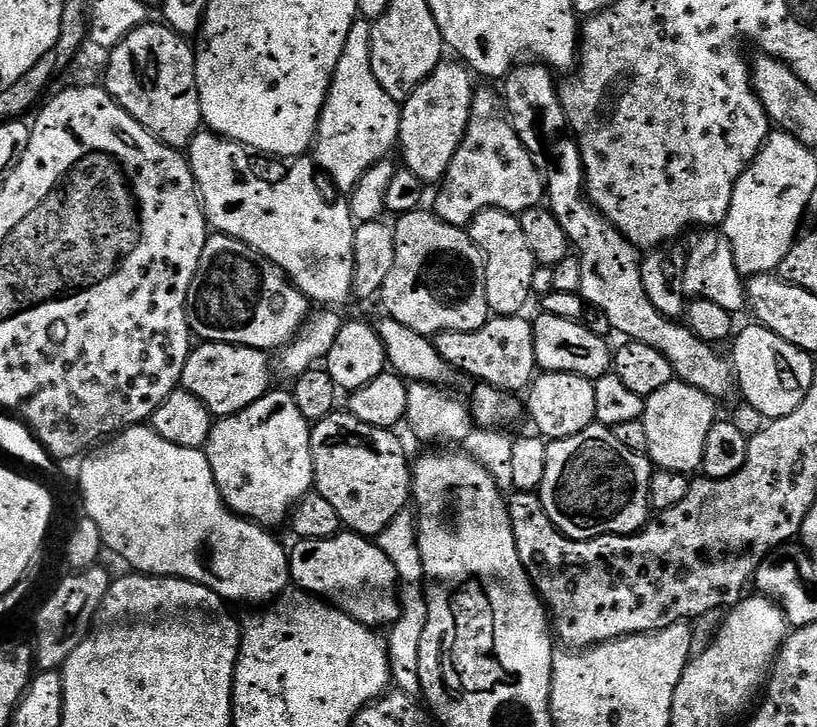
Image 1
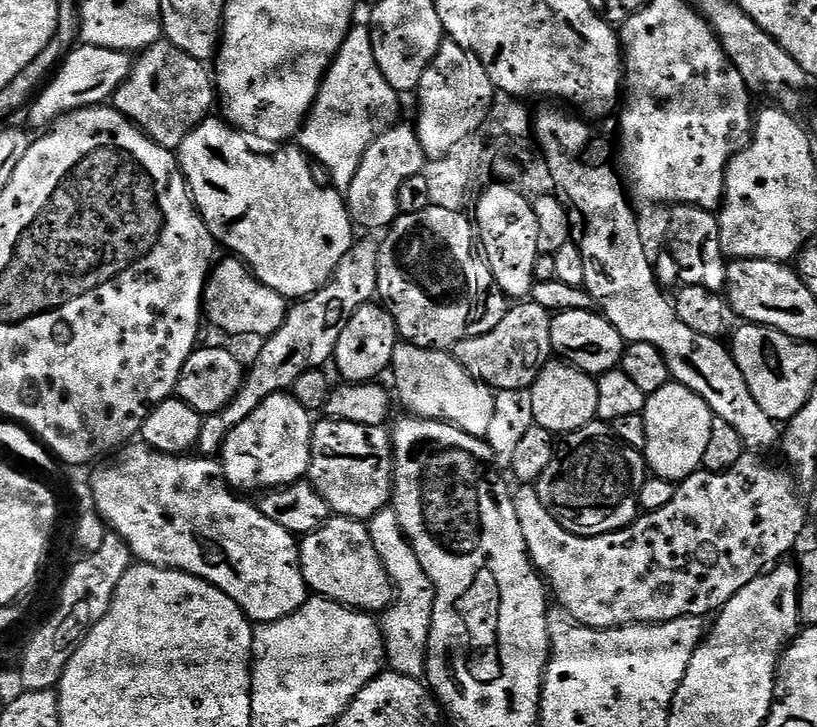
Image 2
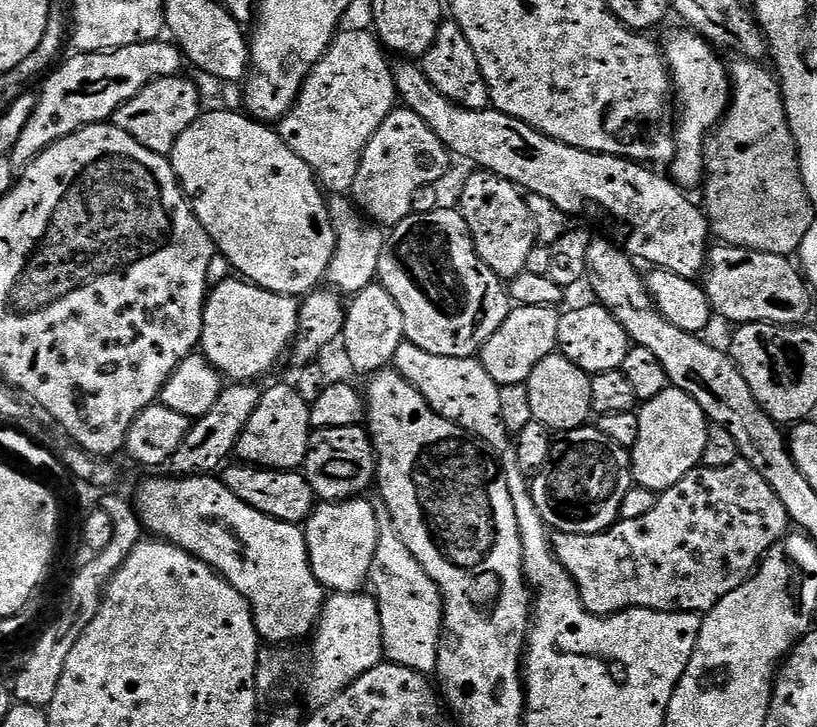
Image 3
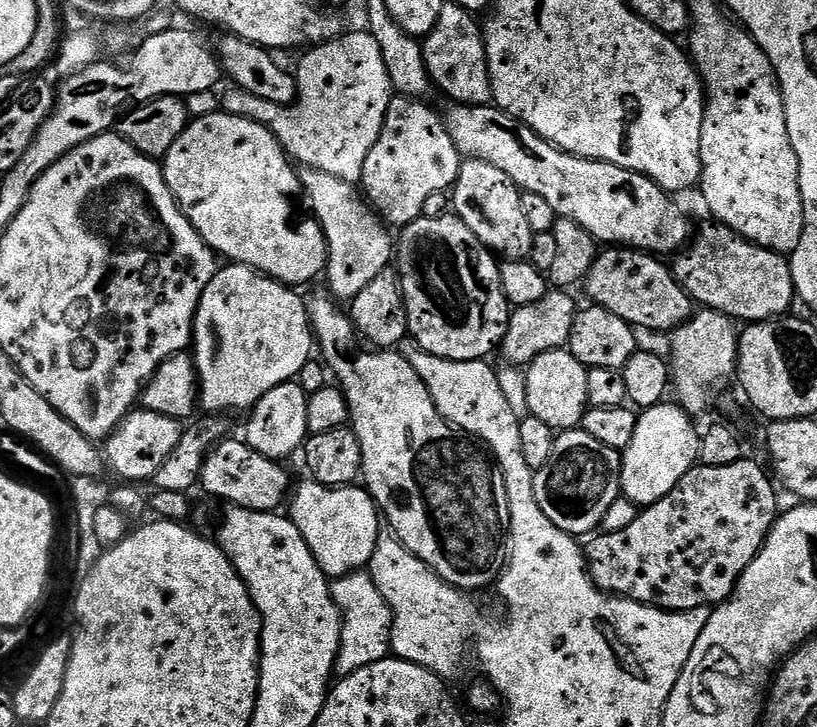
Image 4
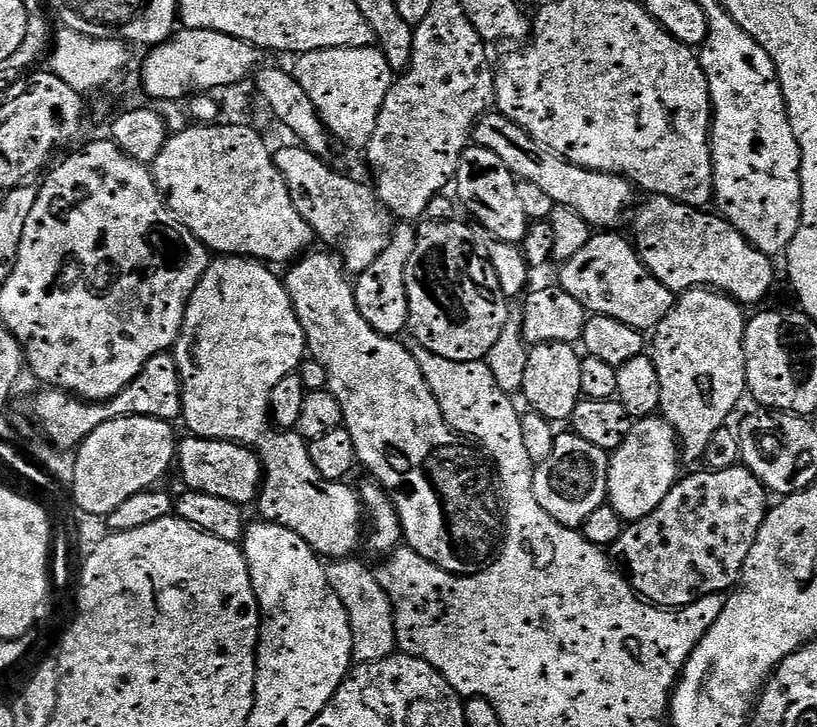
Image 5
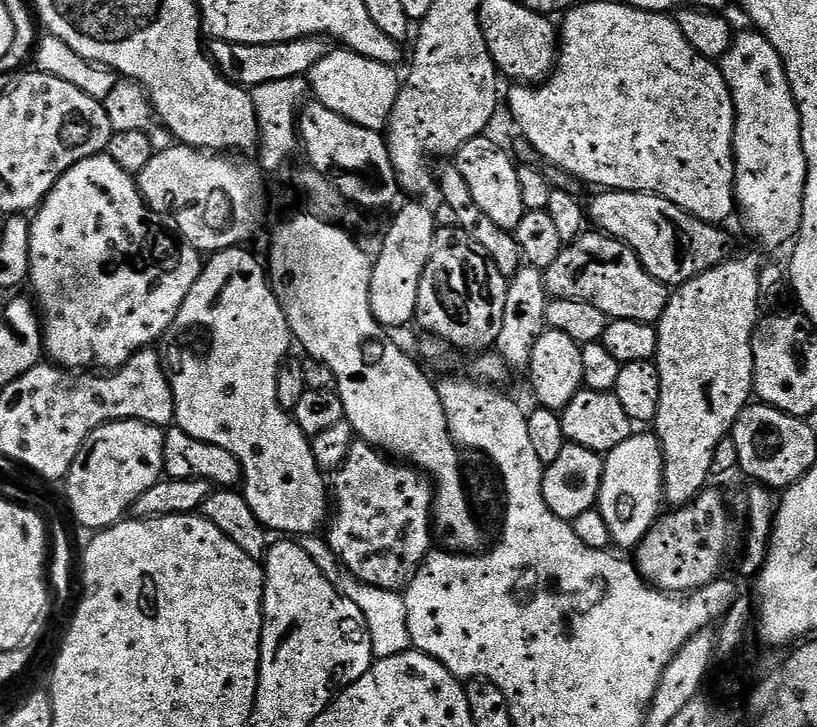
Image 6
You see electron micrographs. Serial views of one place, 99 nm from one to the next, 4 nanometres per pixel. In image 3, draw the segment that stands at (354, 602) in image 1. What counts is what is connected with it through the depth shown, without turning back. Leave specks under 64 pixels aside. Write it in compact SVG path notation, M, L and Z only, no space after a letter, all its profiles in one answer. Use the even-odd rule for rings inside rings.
M353 498L317 503L315 510L308 515L303 525L308 561L314 578L318 578L329 593L359 592L369 583L368 575L380 529L376 510L377 505L371 504L368 498Z

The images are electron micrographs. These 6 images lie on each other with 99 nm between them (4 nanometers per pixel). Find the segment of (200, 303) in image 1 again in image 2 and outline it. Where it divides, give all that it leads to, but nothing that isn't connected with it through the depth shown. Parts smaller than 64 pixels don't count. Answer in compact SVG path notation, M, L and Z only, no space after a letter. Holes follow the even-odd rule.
M227 258L220 265L211 269L204 285L202 312L216 328L229 332L232 336L272 336L284 324L289 314L289 301L270 286L263 284L252 273L252 269L239 258Z

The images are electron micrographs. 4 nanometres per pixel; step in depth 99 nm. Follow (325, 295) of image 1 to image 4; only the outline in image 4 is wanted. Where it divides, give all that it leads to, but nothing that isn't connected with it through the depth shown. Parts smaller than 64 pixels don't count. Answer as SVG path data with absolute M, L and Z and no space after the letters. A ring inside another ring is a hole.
M223 110L200 116L197 120L195 117L162 158L162 167L166 186L170 186L194 230L198 230L213 253L224 255L225 261L245 264L255 272L262 272L271 280L289 286L308 284L325 271L328 244L323 227L314 215L300 209L300 173L266 126L241 116L231 116Z

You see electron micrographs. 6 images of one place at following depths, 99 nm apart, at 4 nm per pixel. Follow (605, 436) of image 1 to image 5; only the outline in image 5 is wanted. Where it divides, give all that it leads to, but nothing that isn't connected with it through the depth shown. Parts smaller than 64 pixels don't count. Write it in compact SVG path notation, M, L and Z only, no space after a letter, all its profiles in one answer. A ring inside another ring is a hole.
M571 430L561 431L546 462L535 465L534 493L539 505L558 523L579 529L608 499L609 453Z

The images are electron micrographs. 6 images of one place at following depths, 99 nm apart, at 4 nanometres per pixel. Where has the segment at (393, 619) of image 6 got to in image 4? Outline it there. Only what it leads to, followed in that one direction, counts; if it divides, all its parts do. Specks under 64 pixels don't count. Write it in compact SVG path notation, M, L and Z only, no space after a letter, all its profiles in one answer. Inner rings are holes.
M361 570L352 572L349 576L335 577L331 590L332 597L336 599L336 605L342 613L336 672L341 677L346 677L351 672L362 670L362 666L389 659L392 646L392 611L367 571Z

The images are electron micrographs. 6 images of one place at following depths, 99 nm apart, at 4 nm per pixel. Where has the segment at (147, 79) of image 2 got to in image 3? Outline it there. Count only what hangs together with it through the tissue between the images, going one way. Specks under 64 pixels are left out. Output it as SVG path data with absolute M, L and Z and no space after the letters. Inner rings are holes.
M184 74L163 76L150 82L130 102L123 104L111 118L116 127L126 130L130 138L142 142L146 150L154 150L154 154L168 156L174 150L178 138L186 134L195 120L202 114L200 108L200 92L192 80L187 80Z

